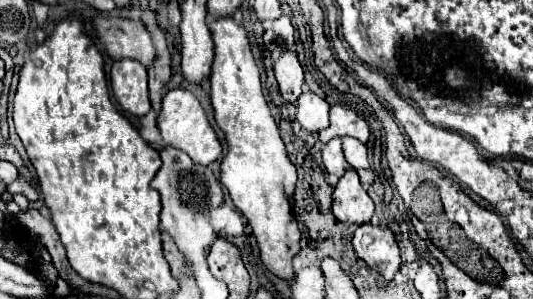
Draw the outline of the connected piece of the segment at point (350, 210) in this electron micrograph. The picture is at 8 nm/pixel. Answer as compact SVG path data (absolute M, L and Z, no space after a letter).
M347 167L345 175L335 185L333 215L339 221L359 221L359 225L367 223L373 215L373 201L361 187L361 181L353 167Z

